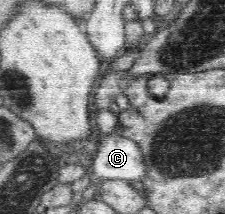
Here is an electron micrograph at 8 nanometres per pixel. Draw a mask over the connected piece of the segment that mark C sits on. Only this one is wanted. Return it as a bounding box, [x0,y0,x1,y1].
[90,129,147,182]

